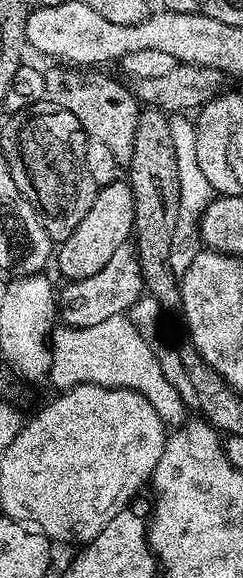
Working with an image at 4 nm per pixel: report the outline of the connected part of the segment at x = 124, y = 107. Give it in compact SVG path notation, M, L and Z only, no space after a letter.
M53 64L50 66L53 67L44 71L45 98L54 102L59 108L71 112L71 116L75 116L75 120L79 120L81 131L85 134L86 139L99 140L114 154L115 160L122 168L128 167L135 148L135 128L142 111L136 93L130 87L128 90L123 83L116 82L109 74L97 74L101 72L93 68L74 68L69 64Z

